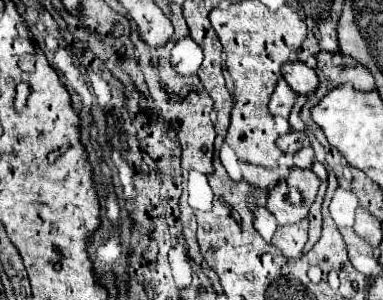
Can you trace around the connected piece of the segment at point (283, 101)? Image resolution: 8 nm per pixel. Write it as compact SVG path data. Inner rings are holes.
M280 78L278 84L276 84L276 90L274 90L272 98L270 98L270 106L268 106L268 108L270 108L270 112L272 112L274 116L284 116L284 118L288 118L294 102L296 102L296 98L298 98L298 94L294 94L292 88L288 88L286 80Z

